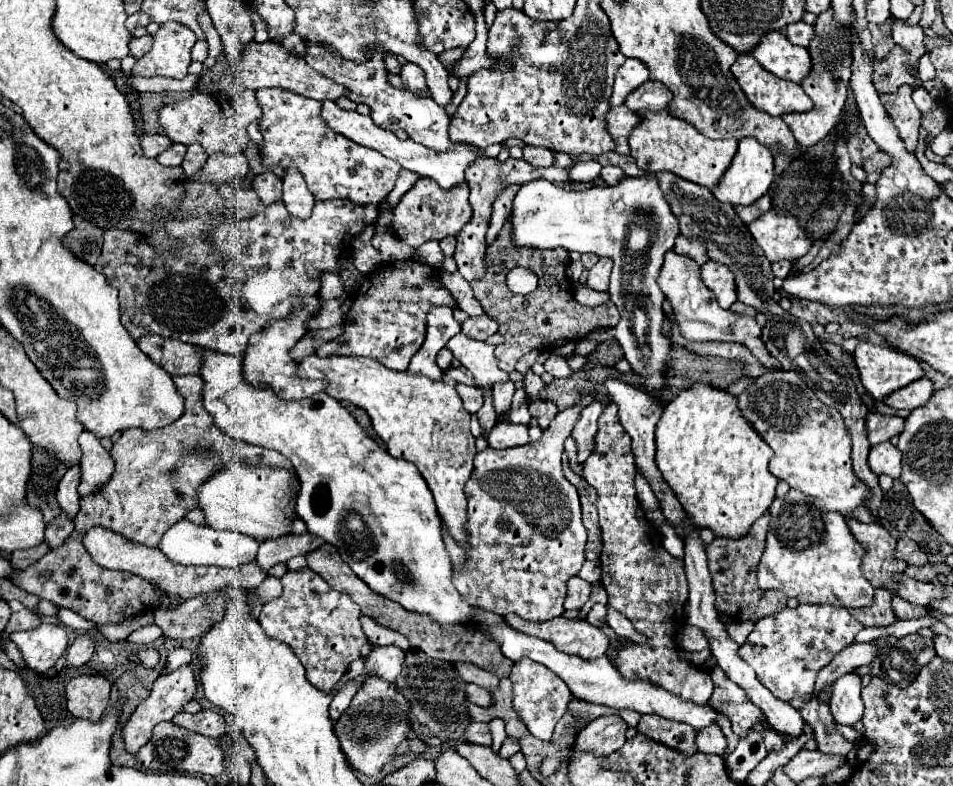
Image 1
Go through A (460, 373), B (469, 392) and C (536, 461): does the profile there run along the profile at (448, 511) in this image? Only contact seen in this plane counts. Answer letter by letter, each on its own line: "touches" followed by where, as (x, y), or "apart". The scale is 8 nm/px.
A: touches (449, 381)
B: touches (461, 399)
C: touches (467, 503)

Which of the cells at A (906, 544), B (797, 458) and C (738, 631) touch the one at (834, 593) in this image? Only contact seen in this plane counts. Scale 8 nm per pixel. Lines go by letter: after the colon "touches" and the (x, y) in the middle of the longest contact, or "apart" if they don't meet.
A: apart
B: touches (820, 501)
C: apart

